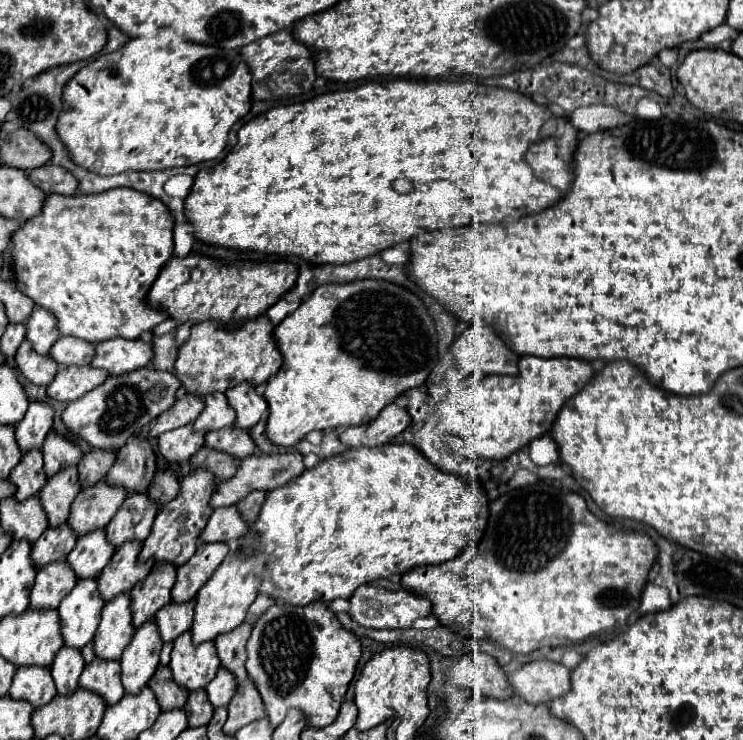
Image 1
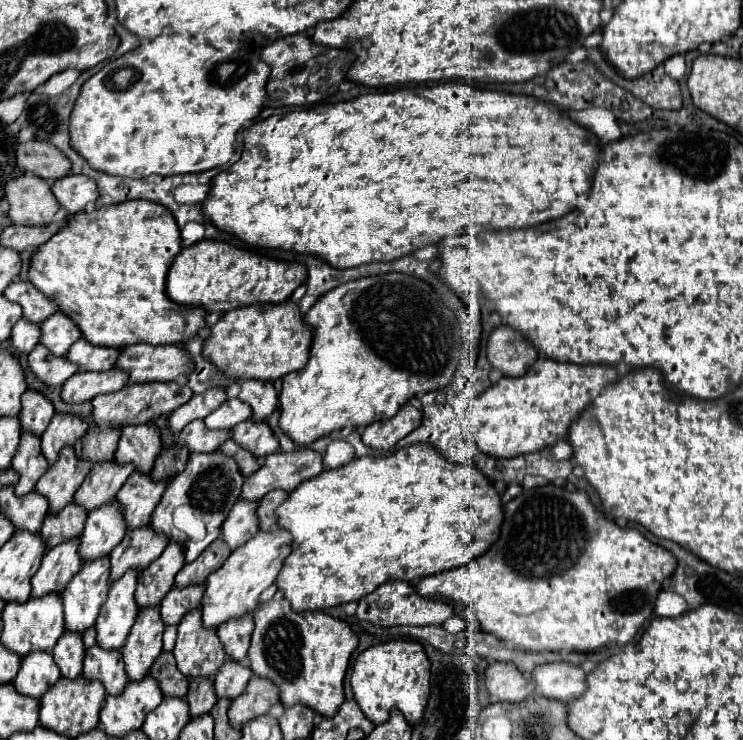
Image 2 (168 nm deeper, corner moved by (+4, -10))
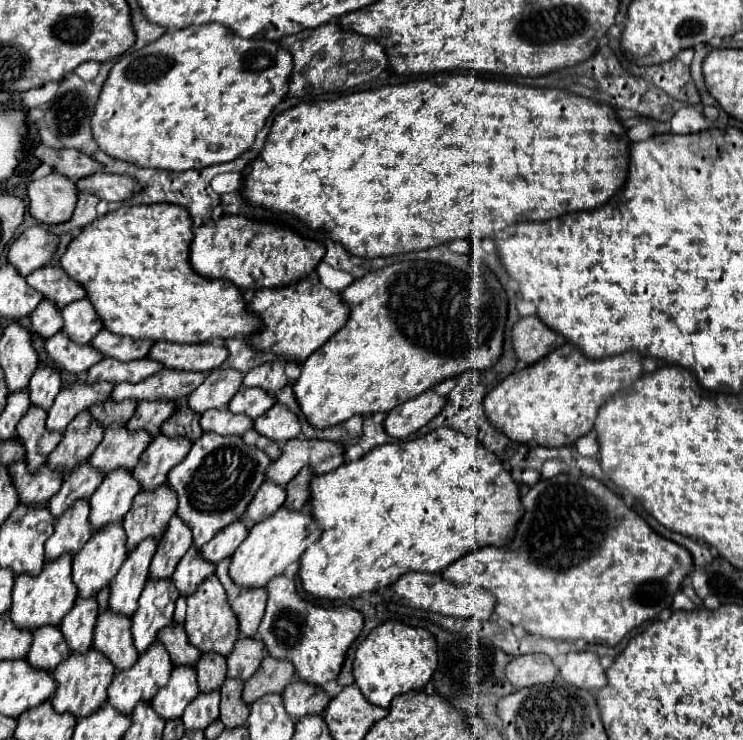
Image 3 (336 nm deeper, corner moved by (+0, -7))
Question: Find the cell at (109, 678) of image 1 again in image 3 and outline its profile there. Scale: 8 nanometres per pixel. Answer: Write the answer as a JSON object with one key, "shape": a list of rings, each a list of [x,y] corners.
{"shape":[[[104,611],[102,615],[98,615],[92,647],[104,653],[104,657],[108,657],[110,663],[114,663],[116,671],[130,669],[138,659],[130,635],[130,619],[122,619],[112,611]]]}

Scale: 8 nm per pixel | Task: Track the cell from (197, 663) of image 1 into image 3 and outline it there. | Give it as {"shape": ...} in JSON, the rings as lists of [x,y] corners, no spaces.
{"shape":[[[210,575],[208,581],[204,581],[192,597],[188,597],[184,631],[188,635],[188,643],[192,647],[198,647],[198,651],[202,651],[202,653],[218,653],[218,655],[224,655],[224,657],[228,657],[232,653],[232,647],[240,637],[238,621],[232,615],[232,609],[226,601],[224,587],[216,579],[216,575]]]}

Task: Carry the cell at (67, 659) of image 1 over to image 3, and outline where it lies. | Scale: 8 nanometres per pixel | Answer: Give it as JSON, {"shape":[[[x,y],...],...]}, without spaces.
{"shape":[[[76,599],[72,611],[64,617],[60,631],[72,653],[84,653],[92,645],[98,605],[96,599]]]}

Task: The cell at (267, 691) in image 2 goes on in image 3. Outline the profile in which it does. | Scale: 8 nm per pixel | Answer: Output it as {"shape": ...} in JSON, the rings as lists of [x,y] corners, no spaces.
{"shape":[[[264,657],[260,669],[246,681],[242,699],[246,705],[252,705],[256,699],[272,693],[284,693],[286,685],[294,679],[294,667],[288,661],[278,661]]]}

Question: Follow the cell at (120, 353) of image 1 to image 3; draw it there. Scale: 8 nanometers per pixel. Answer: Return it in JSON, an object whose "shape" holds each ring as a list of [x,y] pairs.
{"shape":[[[156,341],[152,345],[152,351],[148,351],[148,359],[158,361],[166,369],[176,371],[200,371],[208,373],[216,369],[224,359],[228,351],[222,345],[212,343],[168,343],[168,341]]]}

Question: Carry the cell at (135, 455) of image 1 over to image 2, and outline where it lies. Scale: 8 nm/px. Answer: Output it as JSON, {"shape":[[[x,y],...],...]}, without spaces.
{"shape":[[[154,422],[124,426],[116,450],[116,462],[132,462],[136,470],[150,472],[160,448],[160,428]]]}

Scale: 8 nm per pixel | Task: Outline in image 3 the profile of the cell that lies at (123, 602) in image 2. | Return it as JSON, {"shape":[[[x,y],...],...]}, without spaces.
{"shape":[[[144,539],[122,563],[118,575],[110,583],[110,599],[108,609],[132,617],[138,609],[138,597],[146,585],[148,579],[148,567],[152,561],[152,555],[156,551],[158,541],[156,539]]]}

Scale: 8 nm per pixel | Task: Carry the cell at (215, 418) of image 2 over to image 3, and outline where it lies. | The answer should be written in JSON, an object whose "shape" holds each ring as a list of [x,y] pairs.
{"shape":[[[242,387],[232,397],[232,401],[226,405],[226,409],[232,411],[232,413],[242,413],[242,415],[248,415],[250,419],[256,419],[276,403],[276,399],[274,397],[270,399],[270,397],[272,395],[268,395],[262,389],[246,389],[246,387]]]}

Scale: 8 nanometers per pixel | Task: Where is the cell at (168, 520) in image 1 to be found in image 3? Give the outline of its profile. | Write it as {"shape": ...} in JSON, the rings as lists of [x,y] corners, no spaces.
{"shape":[[[204,433],[190,449],[186,459],[168,475],[166,487],[178,497],[178,515],[192,529],[194,545],[200,549],[224,527],[240,519],[258,487],[264,483],[264,469],[270,459],[264,451],[248,447],[240,437],[220,437]]]}

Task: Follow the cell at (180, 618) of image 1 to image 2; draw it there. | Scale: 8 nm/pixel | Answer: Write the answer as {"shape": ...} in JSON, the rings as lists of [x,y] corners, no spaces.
{"shape":[[[204,584],[200,586],[172,586],[170,592],[164,596],[162,604],[160,604],[160,614],[162,620],[168,624],[178,624],[180,618],[192,610],[192,608],[200,608],[202,602],[202,594],[204,594]]]}

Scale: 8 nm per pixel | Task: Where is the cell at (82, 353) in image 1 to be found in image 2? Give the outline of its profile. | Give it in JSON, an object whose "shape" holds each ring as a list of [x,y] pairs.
{"shape":[[[80,338],[78,342],[74,342],[66,354],[66,358],[76,362],[80,370],[96,370],[96,372],[114,368],[118,356],[120,356],[118,348],[92,346],[86,338]]]}

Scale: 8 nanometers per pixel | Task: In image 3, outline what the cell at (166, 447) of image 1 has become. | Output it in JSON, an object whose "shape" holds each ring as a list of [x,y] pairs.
{"shape":[[[208,409],[202,413],[200,425],[206,433],[216,435],[244,435],[252,429],[252,419],[246,415],[234,415],[228,409]]]}

